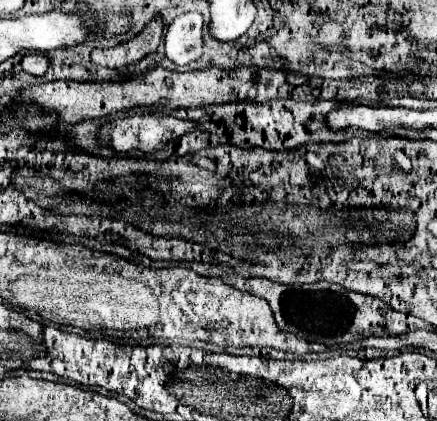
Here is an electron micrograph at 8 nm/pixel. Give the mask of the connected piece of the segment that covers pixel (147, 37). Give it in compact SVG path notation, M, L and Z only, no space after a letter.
M152 20L138 36L134 36L128 42L122 42L118 46L106 48L106 50L94 48L92 58L94 58L94 62L102 62L102 58L110 58L110 54L128 54L128 58L144 58L158 48L162 30L164 30L164 22Z

